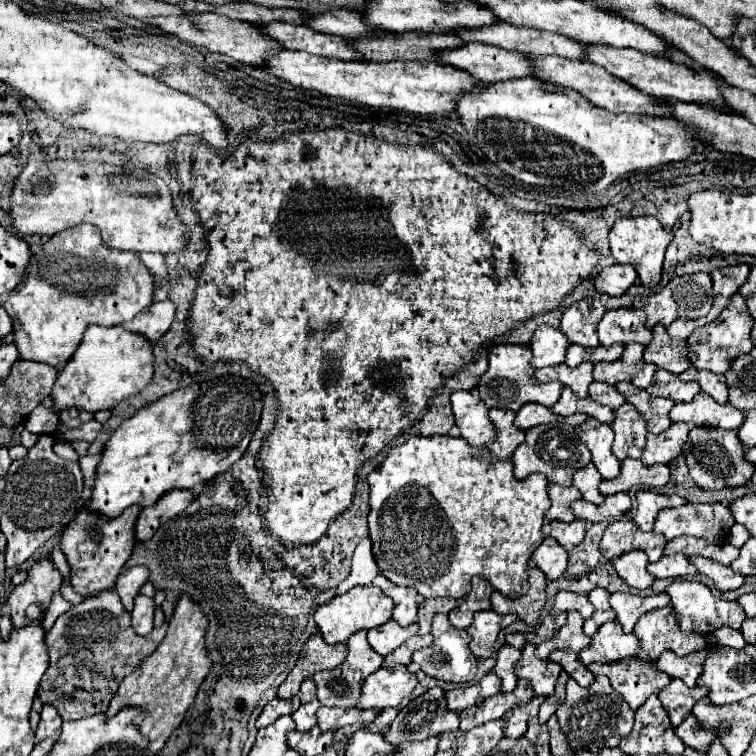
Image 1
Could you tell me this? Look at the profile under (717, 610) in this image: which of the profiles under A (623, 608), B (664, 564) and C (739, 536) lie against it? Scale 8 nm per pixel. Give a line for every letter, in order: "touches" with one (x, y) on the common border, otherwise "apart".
A: touches (668, 597)
B: touches (684, 578)
C: apart

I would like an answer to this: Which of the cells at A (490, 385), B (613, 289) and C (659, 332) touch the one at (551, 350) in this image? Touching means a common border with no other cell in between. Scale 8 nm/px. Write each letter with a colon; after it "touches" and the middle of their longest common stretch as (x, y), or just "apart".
A: touches (531, 357)
B: apart
C: apart

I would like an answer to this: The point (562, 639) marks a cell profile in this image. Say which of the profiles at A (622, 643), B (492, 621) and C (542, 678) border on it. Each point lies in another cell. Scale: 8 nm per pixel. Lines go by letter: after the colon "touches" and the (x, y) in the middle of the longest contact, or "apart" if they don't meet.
A: touches (586, 646)
B: apart
C: touches (537, 656)

